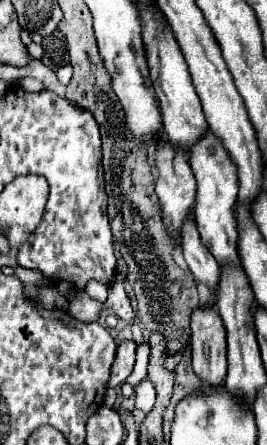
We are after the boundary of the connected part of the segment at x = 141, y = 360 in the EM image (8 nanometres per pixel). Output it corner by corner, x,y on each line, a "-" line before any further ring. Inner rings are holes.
144,342
143,344
137,344
136,362
133,372
130,377
128,377
120,384
120,386
125,383
134,386
147,376
149,356
150,356
150,348
148,342

